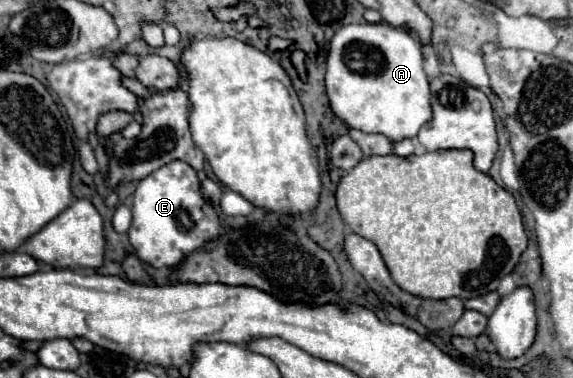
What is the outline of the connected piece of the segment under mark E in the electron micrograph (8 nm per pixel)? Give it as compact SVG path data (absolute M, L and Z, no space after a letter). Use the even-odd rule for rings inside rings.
M171 161L139 181L133 195L133 223L129 241L137 257L159 269L179 267L201 243L221 235L221 221L213 205L201 195L201 185L195 169L185 161Z

